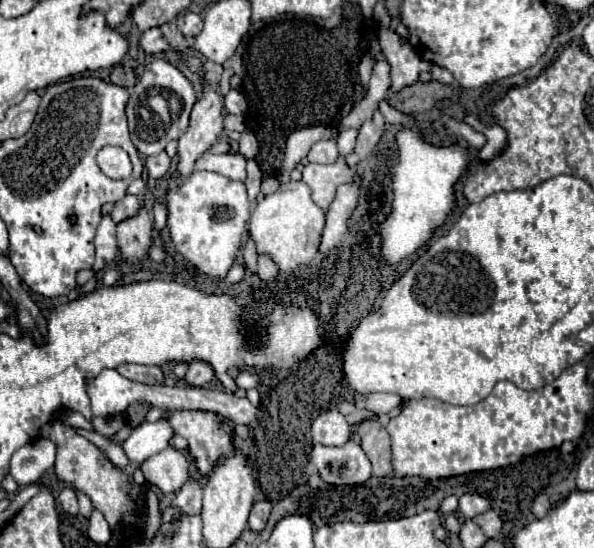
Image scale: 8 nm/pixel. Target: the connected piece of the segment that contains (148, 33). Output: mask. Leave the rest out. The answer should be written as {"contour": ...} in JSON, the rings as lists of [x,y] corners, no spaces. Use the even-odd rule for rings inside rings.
{"contour":[[[159,28],[145,30],[145,32],[141,34],[141,46],[143,46],[143,50],[145,50],[147,54],[159,54],[159,52],[167,52],[167,50],[171,48]]]}

